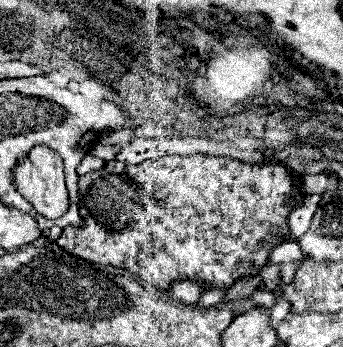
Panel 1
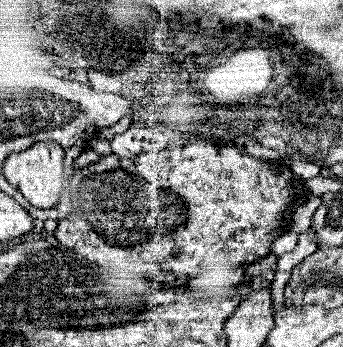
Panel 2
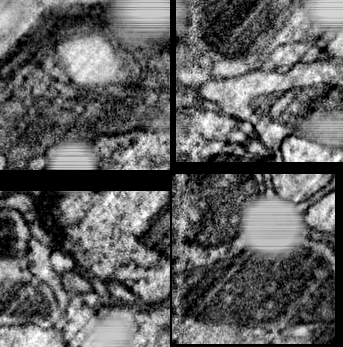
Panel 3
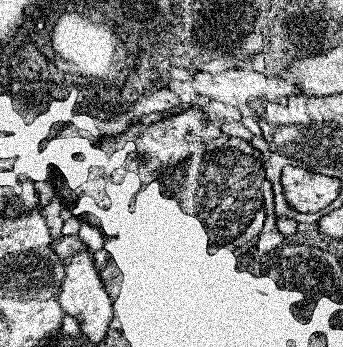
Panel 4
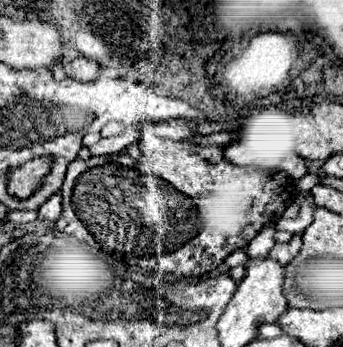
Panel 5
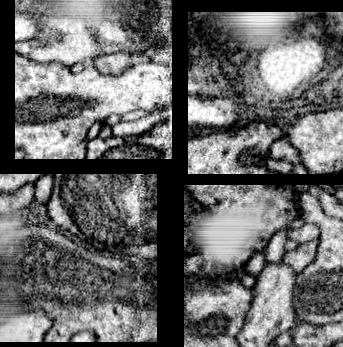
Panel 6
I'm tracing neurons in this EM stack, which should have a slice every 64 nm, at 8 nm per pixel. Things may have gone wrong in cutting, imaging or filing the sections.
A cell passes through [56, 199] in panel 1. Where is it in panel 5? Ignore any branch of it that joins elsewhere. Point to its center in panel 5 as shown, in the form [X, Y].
[25, 181]

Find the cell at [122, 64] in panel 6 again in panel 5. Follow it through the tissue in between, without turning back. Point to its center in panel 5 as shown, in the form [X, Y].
[84, 71]

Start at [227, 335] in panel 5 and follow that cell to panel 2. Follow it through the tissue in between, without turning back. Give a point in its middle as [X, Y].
[246, 329]

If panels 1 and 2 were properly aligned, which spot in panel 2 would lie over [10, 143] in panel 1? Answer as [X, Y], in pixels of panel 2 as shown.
[13, 144]

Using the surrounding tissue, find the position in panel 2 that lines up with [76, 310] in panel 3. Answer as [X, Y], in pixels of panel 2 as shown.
[264, 291]

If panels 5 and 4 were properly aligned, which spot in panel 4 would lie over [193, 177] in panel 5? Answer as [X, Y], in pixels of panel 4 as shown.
[152, 156]

